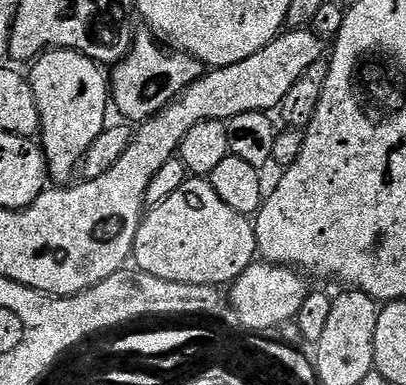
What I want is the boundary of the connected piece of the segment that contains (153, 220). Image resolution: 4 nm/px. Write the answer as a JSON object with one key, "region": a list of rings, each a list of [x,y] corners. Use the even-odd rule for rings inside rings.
{"region":[[[189,179],[170,199],[145,212],[132,248],[135,268],[174,283],[231,286],[258,257],[253,222],[218,199],[204,179]]]}

